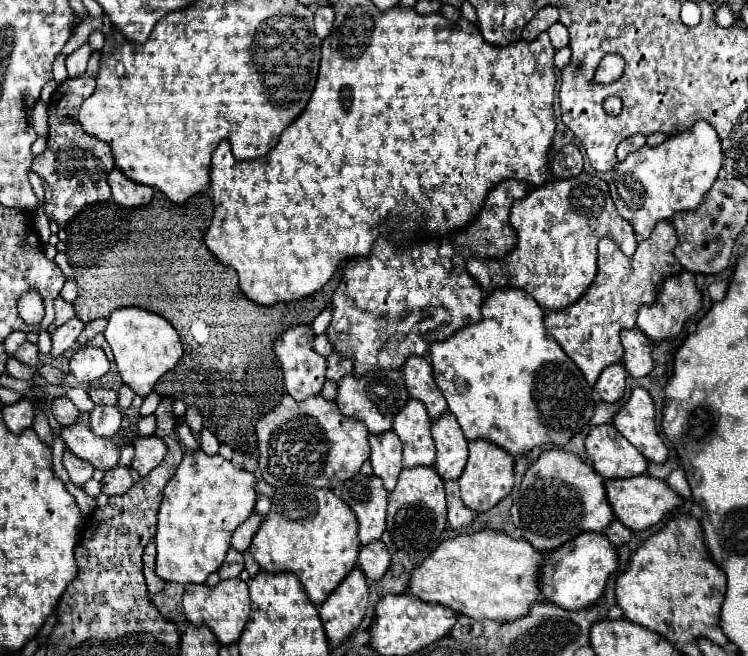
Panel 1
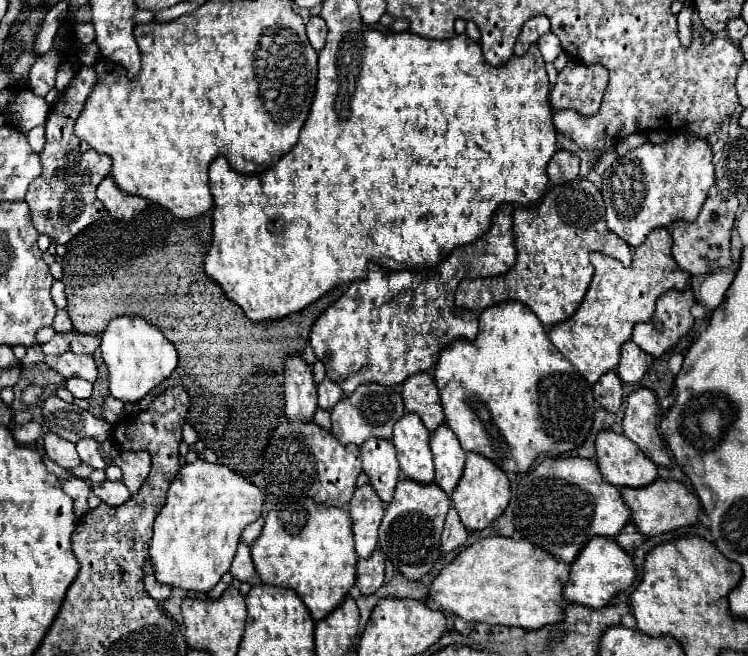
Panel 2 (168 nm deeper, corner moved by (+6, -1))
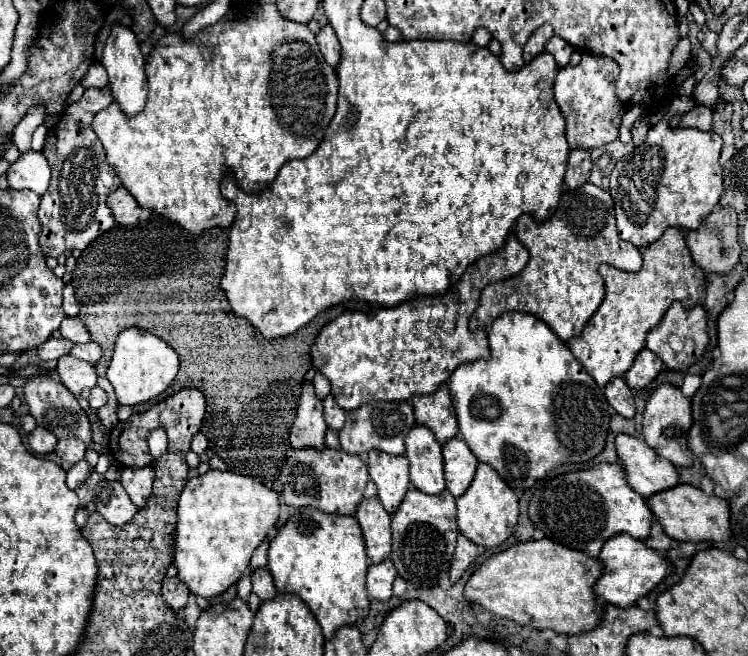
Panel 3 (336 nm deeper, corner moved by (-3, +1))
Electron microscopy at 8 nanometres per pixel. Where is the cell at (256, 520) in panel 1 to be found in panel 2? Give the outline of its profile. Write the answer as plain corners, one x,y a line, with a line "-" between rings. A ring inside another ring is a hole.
240,541
238,543
238,549
236,549
236,555
234,555
234,561
232,561
232,567
230,567
230,573
234,577
238,577
240,581
248,581
250,585
258,585
260,579
254,571
254,565
252,565
252,559
250,559
250,547

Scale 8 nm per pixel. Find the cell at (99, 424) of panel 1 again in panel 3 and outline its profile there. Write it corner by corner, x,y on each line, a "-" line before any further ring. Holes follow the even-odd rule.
79,461
67,471
67,487
75,491
87,477
89,477
89,465
87,461

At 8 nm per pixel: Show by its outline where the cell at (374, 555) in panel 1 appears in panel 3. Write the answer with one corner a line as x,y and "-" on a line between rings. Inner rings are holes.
387,559
379,565
371,565
369,573
367,573
369,595
377,601
387,601
391,597
391,585
393,585
395,577
397,577
397,573
395,573
391,559

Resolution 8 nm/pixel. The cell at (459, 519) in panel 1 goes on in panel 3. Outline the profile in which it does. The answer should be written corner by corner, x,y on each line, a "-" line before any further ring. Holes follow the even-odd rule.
459,533
459,537
457,537
457,549
455,549
451,571
449,571
451,583
457,583
477,557
479,557
479,547
473,545
473,541
467,541
467,537
463,537

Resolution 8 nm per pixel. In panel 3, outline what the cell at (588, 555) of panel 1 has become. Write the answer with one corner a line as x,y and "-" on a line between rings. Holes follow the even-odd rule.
629,533
611,537
611,541
607,541
605,547
601,549
599,557
605,565
605,573
599,577
595,585
597,597
619,607
635,605
639,597
645,597
647,593
651,593
667,575
673,573
673,565
663,553
649,549
643,541
631,537

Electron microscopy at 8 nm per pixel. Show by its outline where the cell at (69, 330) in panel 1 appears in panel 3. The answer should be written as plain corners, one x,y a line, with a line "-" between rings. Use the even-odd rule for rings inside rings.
51,337
49,341
45,341
43,345
37,347
37,355
39,355
43,361
57,361
59,357
67,355
67,353
71,351
71,347
73,347
71,341
63,339
63,337
59,337
59,339

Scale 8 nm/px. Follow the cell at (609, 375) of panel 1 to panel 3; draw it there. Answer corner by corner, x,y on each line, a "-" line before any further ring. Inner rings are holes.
615,377
605,387
605,397
611,403
611,407
623,415
625,419
631,419
635,415
635,401
633,391
627,389
627,383
621,377

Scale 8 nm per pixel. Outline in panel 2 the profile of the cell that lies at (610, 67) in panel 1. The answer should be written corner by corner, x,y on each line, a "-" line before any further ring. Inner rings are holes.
568,61
558,73
550,93
554,109
578,109
578,113
594,115
600,109
604,89
608,85
608,69
604,65
582,65

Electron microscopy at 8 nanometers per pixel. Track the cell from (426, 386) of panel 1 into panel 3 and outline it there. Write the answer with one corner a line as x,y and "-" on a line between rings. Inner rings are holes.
441,385
431,395
419,395
411,399
417,425
429,427
437,441
445,445
451,437
457,435
457,419
451,403
451,395
447,385

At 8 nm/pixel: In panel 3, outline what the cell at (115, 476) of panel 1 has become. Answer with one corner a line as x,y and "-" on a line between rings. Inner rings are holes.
103,481
95,487
93,503
101,517
109,521
111,525
127,525
133,515
137,513
135,505
131,505
131,499
127,497
123,485
119,481

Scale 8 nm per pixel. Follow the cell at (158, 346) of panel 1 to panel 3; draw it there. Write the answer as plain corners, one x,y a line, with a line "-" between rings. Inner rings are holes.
125,329
115,343
115,351
111,357
111,365
107,369
107,379
111,381
117,401
121,405
141,405
149,399
155,399
157,395
161,395
171,381
175,379
179,369
179,359
177,353
159,337
155,337
149,331
141,331
141,329

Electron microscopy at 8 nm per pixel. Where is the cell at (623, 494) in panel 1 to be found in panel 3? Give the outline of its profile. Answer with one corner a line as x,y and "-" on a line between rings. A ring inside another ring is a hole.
677,485
673,489
661,491
647,499
653,515
663,525
665,533
675,541
729,541
731,525
729,525
729,503
717,495
707,495
693,485

